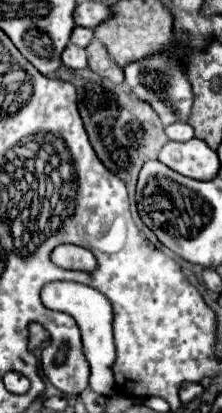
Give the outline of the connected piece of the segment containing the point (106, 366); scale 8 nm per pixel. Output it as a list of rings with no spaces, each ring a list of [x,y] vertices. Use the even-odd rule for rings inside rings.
[[[62,280],[62,282],[48,282],[42,288],[42,302],[50,310],[66,312],[76,320],[76,324],[82,332],[84,356],[92,370],[90,388],[104,396],[116,394],[116,384],[114,384],[114,374],[112,374],[112,366],[116,360],[116,348],[114,338],[112,338],[112,304],[108,302],[108,298],[104,298],[104,294],[100,294],[100,290],[96,290],[96,288],[84,286],[80,282]]]

